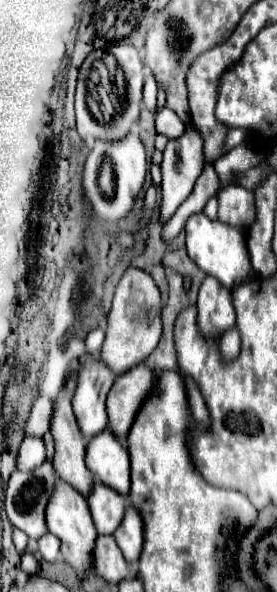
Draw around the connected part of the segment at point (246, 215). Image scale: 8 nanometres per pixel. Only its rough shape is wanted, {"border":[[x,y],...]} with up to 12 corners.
{"border":[[227,186],[217,194],[219,222],[247,230],[255,222],[253,192]]}

